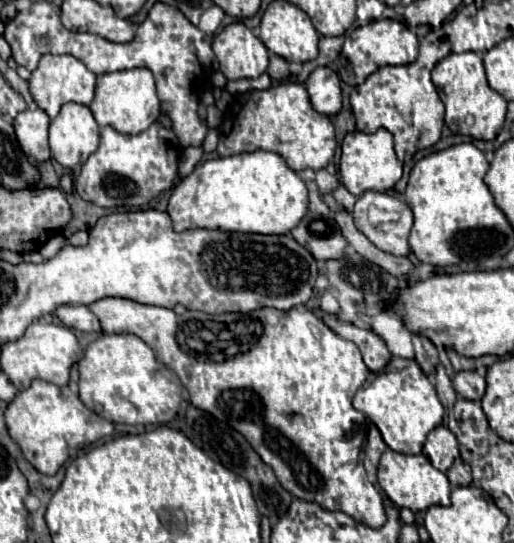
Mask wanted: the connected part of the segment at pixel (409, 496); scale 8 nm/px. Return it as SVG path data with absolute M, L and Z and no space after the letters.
M387 449L381 455L381 463L379 463L379 487L387 493L387 497L397 505L397 507L405 507L411 509L413 513L417 511L425 511L431 505L449 505L449 479L445 473L441 473L439 469L433 469L433 465L429 465L429 459L425 455L403 455L397 451Z

